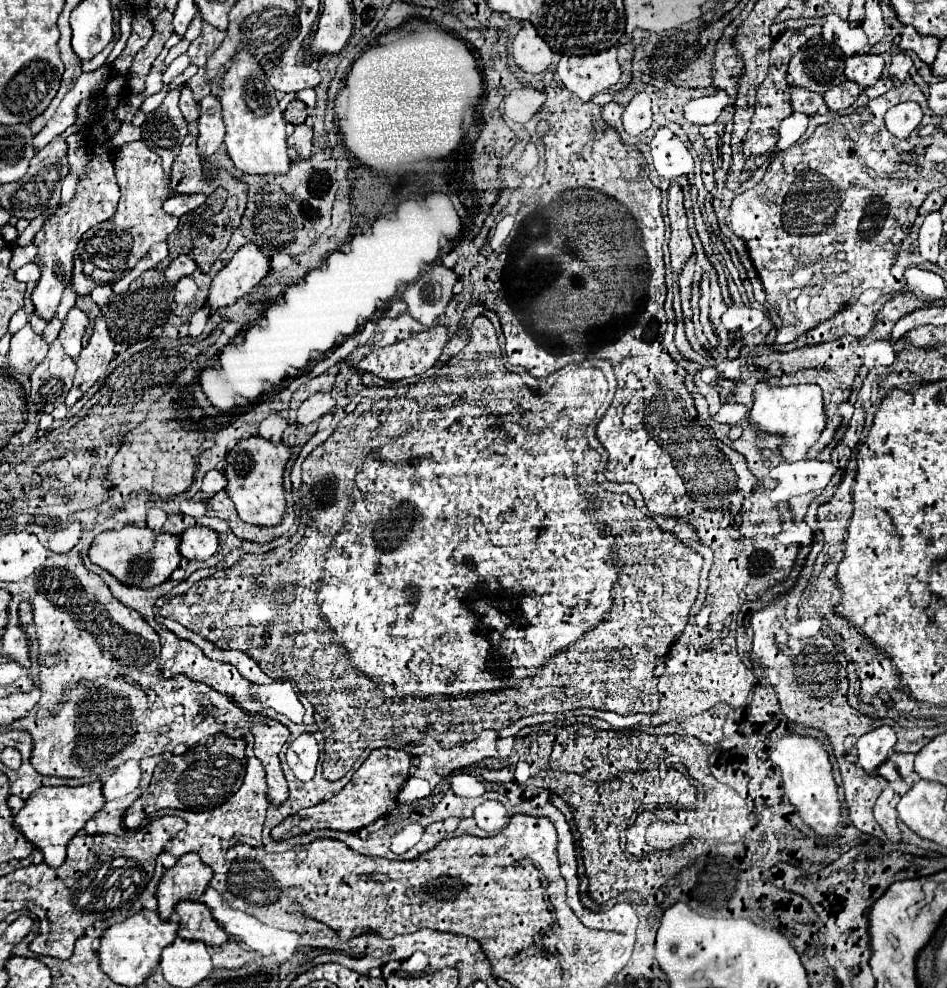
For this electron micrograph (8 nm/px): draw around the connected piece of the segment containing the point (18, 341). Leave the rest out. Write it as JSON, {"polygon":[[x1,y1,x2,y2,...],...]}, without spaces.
{"polygon":[[25,324,11,338,9,350,9,370,13,374,31,374,37,364,47,354,47,342,43,334,37,334,29,324]]}

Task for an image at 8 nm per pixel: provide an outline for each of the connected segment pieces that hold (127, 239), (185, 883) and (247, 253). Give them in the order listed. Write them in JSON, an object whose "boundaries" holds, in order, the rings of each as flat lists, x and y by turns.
{"boundaries":[[[129,142,115,152,115,174,121,188,121,200,115,216,103,222,81,238,75,250,75,272,73,272,73,292,87,296,95,286,115,284,129,272,141,256,155,244,167,240,167,236,177,228,179,220,163,210,163,202,169,198,169,178,161,168,161,158,143,142]],[[185,854,159,880,157,900,159,916,167,920,181,900,199,900,209,886,213,870,201,862,197,854]],[[245,244,235,252,231,262,213,278,207,304,211,310,231,306,237,298,251,292,269,272,269,258,257,244]]]}

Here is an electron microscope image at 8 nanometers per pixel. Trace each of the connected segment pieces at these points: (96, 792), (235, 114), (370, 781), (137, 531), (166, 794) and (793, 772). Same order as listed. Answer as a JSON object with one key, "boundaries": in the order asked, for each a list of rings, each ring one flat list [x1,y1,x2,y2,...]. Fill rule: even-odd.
{"boundaries":[[[93,782,87,786,43,786,39,788,25,806,15,814,13,826,23,832,23,836,43,852,43,860,51,868,59,868,67,854,67,842,85,826,87,820,95,816,105,804,101,782]],[[237,52,221,78,219,100,225,120,225,148,235,166,247,174,285,174,289,170,285,118,279,110,275,90,261,64,249,52]],[[393,748,373,750,339,794,335,794,329,802,303,808,297,814,285,818,281,824,277,824,271,830,271,838,279,842,279,840,307,834,311,830,329,828,329,830,341,830,341,832,357,832,369,826,377,818,387,816,393,810,393,806,397,806,397,794,401,784,409,778,409,768,411,768,411,756,407,752,393,750]],[[123,526,119,530,101,532,89,550,89,560,99,568,107,570,125,586,135,588,153,588,161,582,169,580,171,572,179,568,181,554,179,554,179,536,173,534,155,534,147,526]],[[225,734,211,736,205,746,191,748,181,756,165,754,161,758,161,764,157,764,153,772,153,780,147,792,135,804,131,804,131,808,125,812,125,818,123,818,125,828,135,830,145,816,153,814,159,808,179,808,179,810,201,812,205,808,215,808,217,804,227,802,231,794,243,784,245,764,247,764,245,740,233,740]],[[787,734,779,738,773,750,773,762,781,770,783,788,789,802,797,808,803,822,813,828,819,836,831,836,841,822,841,802,837,794,837,784,833,778,833,768,825,746,811,736,793,736]]]}

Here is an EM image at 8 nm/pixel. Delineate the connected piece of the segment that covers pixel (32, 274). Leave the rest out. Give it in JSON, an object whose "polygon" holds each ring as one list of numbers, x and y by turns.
{"polygon":[[25,264,15,272,15,278,19,282,37,282,39,274,41,274,41,270,39,270,37,264]]}

